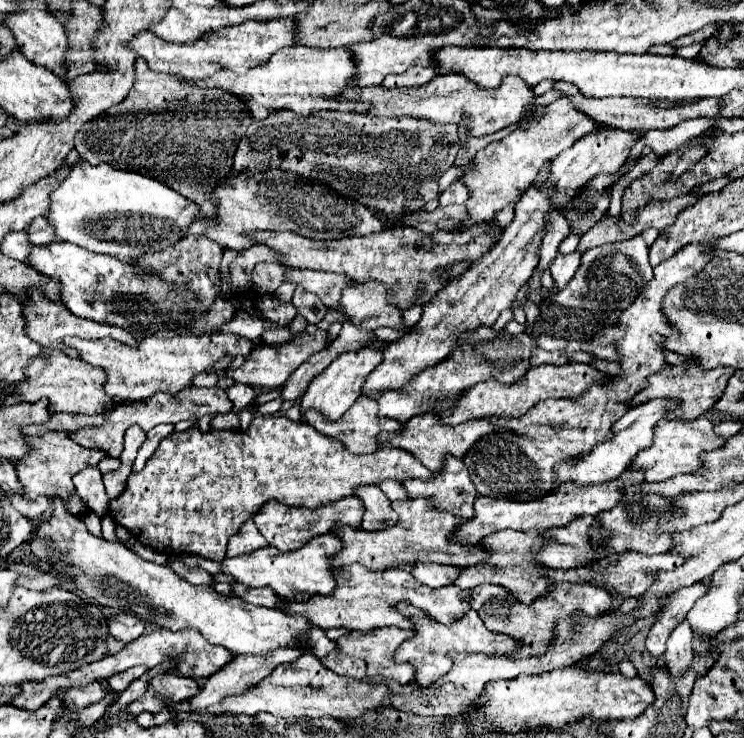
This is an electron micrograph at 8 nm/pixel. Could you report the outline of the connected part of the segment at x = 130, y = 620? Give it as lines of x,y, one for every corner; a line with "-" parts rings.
118,613
118,615
108,619
108,629
110,629
112,637
116,637
124,643
130,643
144,633
146,623
130,613

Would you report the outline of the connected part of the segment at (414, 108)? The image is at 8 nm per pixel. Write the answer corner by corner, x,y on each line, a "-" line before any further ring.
446,73
446,75
436,75
430,83
422,87
406,87
406,89
386,89
382,85
374,87
348,87
342,93
344,99
360,99
360,101
370,101
374,107
370,109
372,115
380,117
400,117
400,115
412,115
412,117
422,117
430,121
438,121
440,125
454,123
468,115
470,117
470,135
482,137
494,131
500,131
504,127
510,127
518,123
528,107
536,103
534,89
526,85
520,77
504,77
502,85
496,89
478,89
474,81
468,77
462,77
462,73

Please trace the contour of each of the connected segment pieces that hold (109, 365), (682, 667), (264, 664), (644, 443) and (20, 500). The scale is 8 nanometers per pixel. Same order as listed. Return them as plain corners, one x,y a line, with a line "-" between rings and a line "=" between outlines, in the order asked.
210,333
210,335
178,335
178,337
144,337
136,347
118,343
114,339
98,339
98,341
84,341
84,339
66,339
68,347
74,347
82,359
90,365
102,367
108,375
104,385
106,393
124,401
142,401
152,397
154,393
180,393
186,387
192,387
192,379
206,369
212,369
222,357
248,357
252,349
260,343
234,335
234,333
=
682,621
670,635
666,653
664,653
664,665
668,667
670,675
674,679
682,677
686,671
690,671
692,665
692,629
688,621
=
282,647
282,649
276,649
268,655
258,655
258,657
250,657
250,655
236,655
224,669
220,669
218,673
214,673
212,677
208,677
200,689
200,693
192,699
188,699
188,705
190,709
198,711
198,709
206,709
208,705
216,705
220,703
224,697
230,697
230,695
238,695
238,693
244,693
250,685
256,685
256,681
262,681
262,677
268,677
278,665
282,663
288,663
288,661
294,661
302,655
300,649
294,649
294,647
=
654,399
650,403
632,407
618,423
614,423
614,437
606,443
598,443
590,455
582,457
582,459
574,459
568,463
562,463
556,467
558,471
558,479
560,481
574,481
578,485
592,485
592,483
604,483
610,481
614,477
618,477
626,467
630,467
630,463
634,461
634,457
638,455
638,451
648,449
650,441
654,439
654,425
660,419
666,419
666,411
680,407
680,401
670,401
670,399
=
14,493
12,497
10,497
10,501
12,501
12,505
24,515
24,517
30,517
32,521
38,521
40,517
42,517
42,513
48,509
48,505
50,505
50,499
48,497
38,497
38,499
26,499
26,497
22,497
22,495
18,495
18,493

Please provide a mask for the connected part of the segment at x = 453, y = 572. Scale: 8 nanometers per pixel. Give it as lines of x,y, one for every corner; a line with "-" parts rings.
414,565
412,573
430,589
438,589
454,583
454,577
458,577
460,569
454,569
452,565

